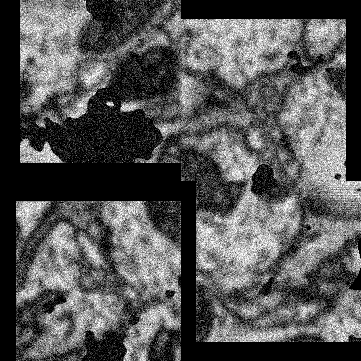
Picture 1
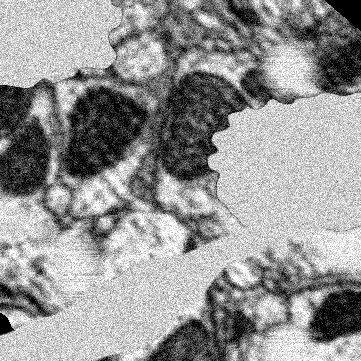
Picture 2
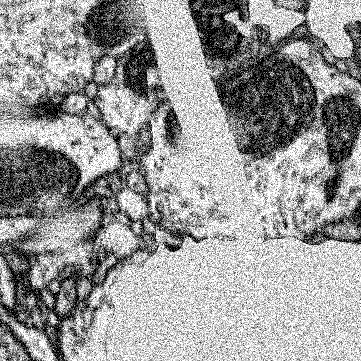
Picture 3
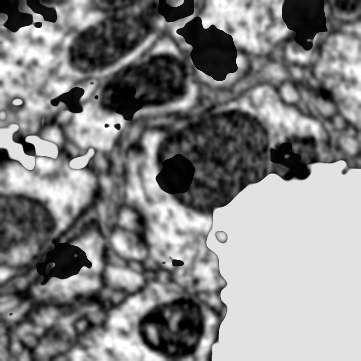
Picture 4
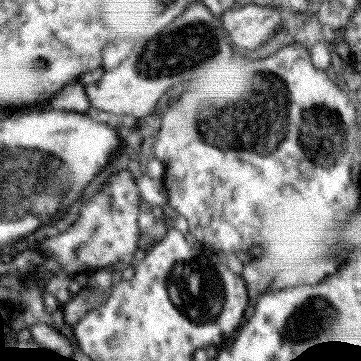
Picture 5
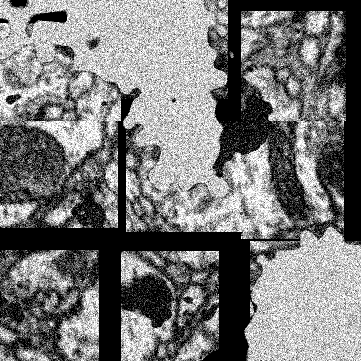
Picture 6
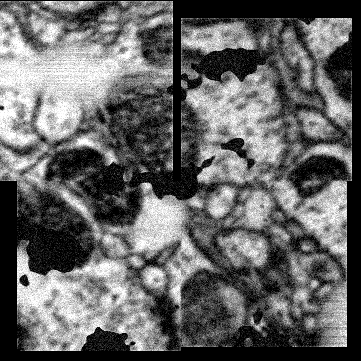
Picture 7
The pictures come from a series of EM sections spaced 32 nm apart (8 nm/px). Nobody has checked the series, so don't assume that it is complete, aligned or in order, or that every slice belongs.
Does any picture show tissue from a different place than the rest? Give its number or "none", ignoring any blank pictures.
none

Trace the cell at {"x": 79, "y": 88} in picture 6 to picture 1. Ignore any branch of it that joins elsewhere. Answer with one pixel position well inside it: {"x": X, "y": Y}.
{"x": 90, "y": 73}

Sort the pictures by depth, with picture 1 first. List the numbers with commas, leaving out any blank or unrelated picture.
1, 5, 4, 7, 3, 2, 6

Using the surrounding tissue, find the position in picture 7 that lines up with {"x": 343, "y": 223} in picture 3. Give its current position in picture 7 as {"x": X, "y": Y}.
{"x": 257, "y": 25}

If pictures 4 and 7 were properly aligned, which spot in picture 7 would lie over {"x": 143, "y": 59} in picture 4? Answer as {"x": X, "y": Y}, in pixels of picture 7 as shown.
{"x": 81, "y": 190}

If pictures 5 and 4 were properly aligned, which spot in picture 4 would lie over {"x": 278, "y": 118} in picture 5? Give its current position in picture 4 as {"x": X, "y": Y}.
{"x": 251, "y": 161}

